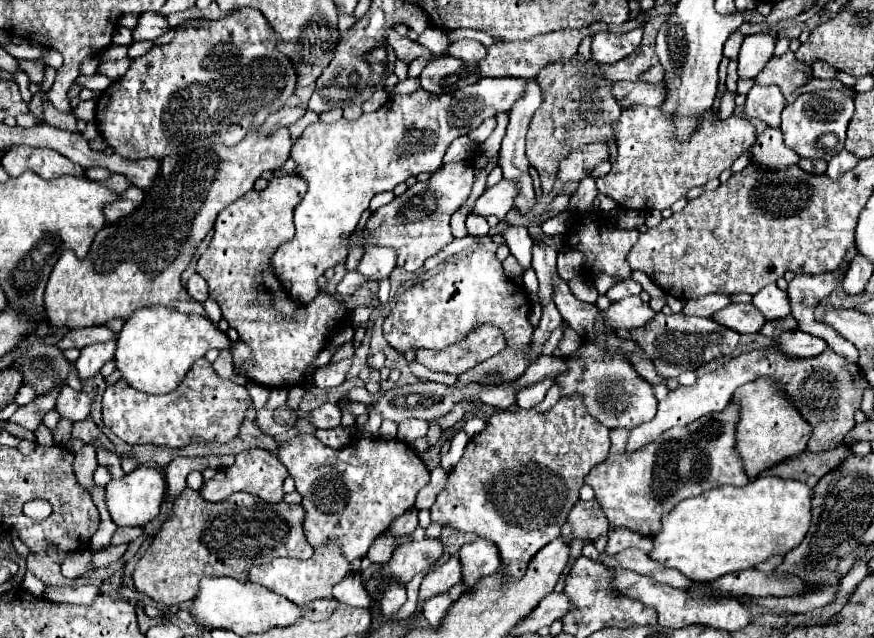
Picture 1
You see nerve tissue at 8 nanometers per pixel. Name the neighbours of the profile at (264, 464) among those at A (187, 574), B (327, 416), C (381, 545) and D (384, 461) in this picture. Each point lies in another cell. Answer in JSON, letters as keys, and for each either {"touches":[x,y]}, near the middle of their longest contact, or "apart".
{"A":{"touches":[235,493]},"B":"apart","C":"apart","D":{"touches":[283,464]}}

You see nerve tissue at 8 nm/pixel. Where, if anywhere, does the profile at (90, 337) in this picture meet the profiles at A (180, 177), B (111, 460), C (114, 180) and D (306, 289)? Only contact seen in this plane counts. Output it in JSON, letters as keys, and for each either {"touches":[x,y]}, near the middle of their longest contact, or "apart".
{"A":{"touches":[87,326]},"B":"apart","C":"apart","D":"apart"}

